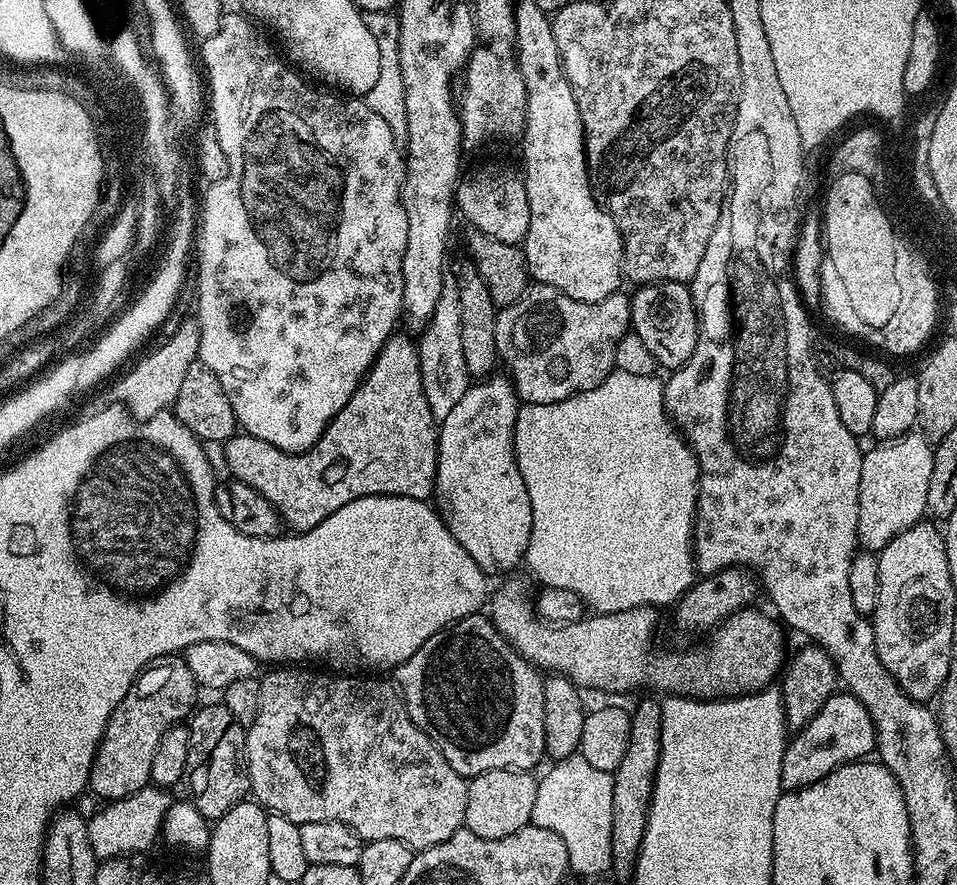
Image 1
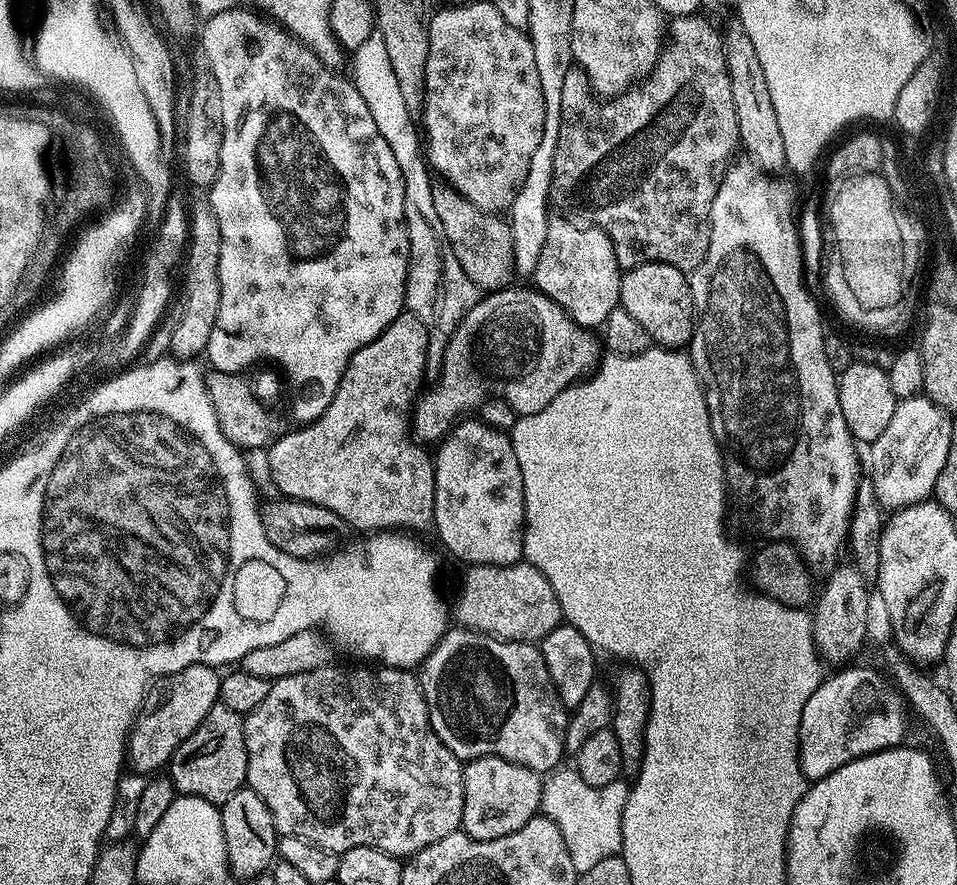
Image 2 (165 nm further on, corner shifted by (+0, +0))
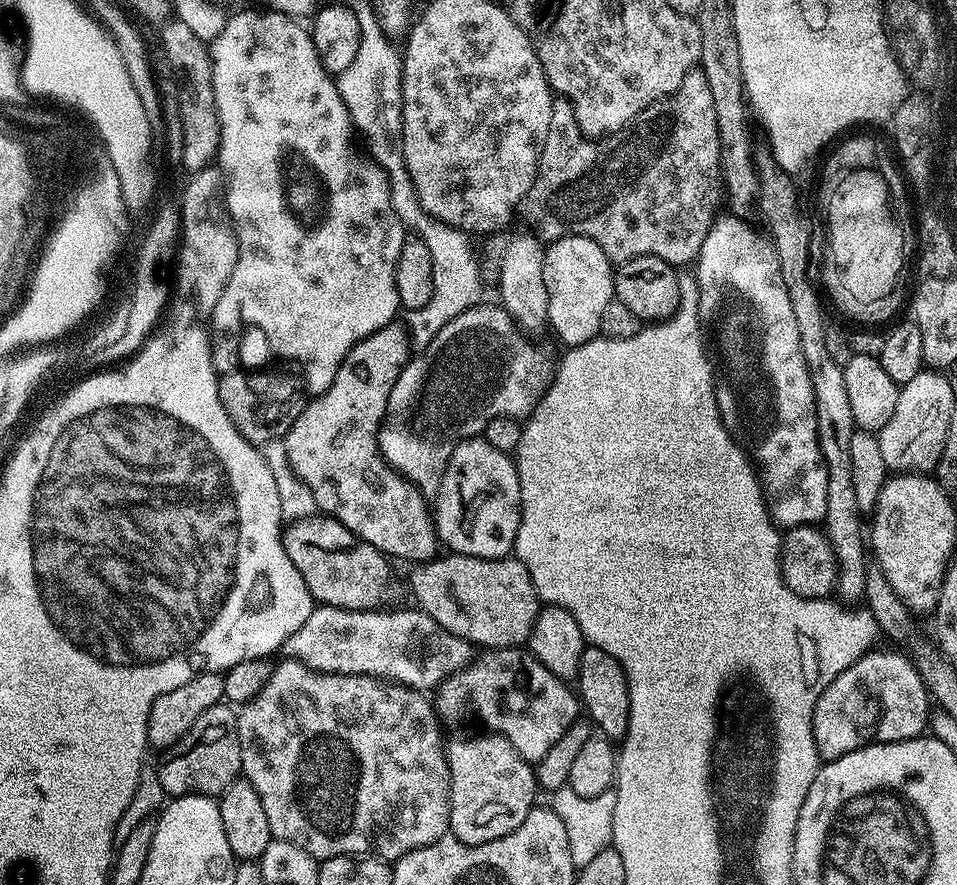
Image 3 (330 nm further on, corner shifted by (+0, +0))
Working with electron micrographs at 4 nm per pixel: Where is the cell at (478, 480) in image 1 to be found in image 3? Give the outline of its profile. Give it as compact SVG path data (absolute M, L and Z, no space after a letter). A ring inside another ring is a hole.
M483 438L464 440L450 454L446 474L442 474L442 486L438 486L434 497L434 523L439 543L443 547L445 544L449 553L487 560L505 559L515 549L520 525L520 483L515 459L496 450Z

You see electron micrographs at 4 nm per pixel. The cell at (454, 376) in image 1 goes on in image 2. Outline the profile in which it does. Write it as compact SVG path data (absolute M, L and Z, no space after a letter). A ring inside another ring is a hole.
M373 30L370 38L366 38L362 46L355 48L353 56L350 79L355 84L358 94L362 94L362 102L366 102L374 123L378 125L378 134L382 134L390 150L394 150L398 170L402 170L404 221L408 231L408 251L410 253L408 281L404 284L404 298L407 311L426 326L428 331L427 371L436 374L439 373L440 364L444 361L444 351L448 346L448 340L452 337L452 331L460 325L467 312L479 302L482 292L458 264L450 243L447 242L446 235L443 233L443 228L439 224L431 194L434 176L430 171L429 161L422 151L422 136L418 131L417 121L410 114L410 110L406 110L406 102L402 99L394 69L390 66L386 42L382 42L380 31Z

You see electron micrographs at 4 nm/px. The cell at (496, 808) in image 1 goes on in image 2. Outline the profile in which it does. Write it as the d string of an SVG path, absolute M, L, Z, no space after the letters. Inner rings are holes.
M497 756L469 760L464 769L464 805L462 831L475 840L493 840L514 834L540 812L542 798L541 773Z

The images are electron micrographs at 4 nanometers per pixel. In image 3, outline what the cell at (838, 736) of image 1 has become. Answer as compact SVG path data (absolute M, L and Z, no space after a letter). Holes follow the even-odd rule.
M867 652L820 696L812 729L821 761L837 760L867 744L893 744L925 735L930 695L913 657L900 652Z

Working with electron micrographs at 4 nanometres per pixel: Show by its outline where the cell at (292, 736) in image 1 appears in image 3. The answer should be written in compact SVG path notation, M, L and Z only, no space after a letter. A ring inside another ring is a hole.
M291 658L281 659L281 664L277 663L270 674L270 682L266 682L266 686L262 686L262 690L257 696L248 701L239 709L236 717L236 729L238 730L238 742L240 743L240 753L242 754L242 766L240 771L243 779L248 780L254 786L254 790L258 790L258 798L262 798L262 810L266 810L266 822L270 822L270 830L273 837L277 840L285 840L286 842L294 842L294 846L302 846L302 850L306 850L306 854L313 856L317 862L321 860L329 860L335 856L354 856L357 858L379 858L385 862L395 862L404 856L410 850L418 850L422 846L426 846L430 842L434 842L438 838L442 838L448 831L448 795L450 794L450 774L448 773L448 760L444 757L444 749L446 747L445 737L440 737L441 721L438 719L433 701L428 700L423 691L415 688L403 688L400 684L391 682L381 682L375 676L347 676L346 674L330 674L329 672L316 672L312 668L306 667L305 664Z

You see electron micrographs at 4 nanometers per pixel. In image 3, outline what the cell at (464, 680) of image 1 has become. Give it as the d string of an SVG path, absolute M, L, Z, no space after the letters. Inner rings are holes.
M523 647L501 648L498 654L484 656L463 671L448 676L435 689L437 717L447 722L451 716L473 712L488 727L485 729L489 733L506 737L524 760L540 760L581 715L577 693L565 681L550 674L550 670Z

